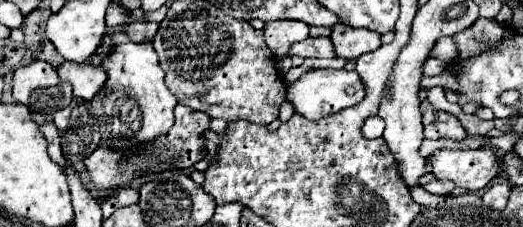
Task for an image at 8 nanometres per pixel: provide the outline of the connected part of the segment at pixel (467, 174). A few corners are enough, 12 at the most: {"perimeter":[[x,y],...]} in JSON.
{"perimeter":[[490,146],[436,150],[436,178],[476,192],[502,172]]}

